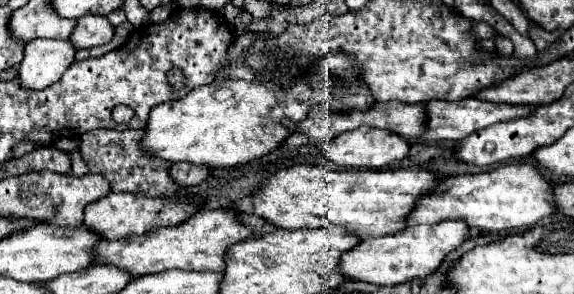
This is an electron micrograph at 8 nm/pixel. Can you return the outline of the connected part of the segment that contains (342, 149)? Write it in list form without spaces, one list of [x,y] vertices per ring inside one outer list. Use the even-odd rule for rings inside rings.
[[[358,127],[348,133],[340,133],[336,139],[332,139],[326,147],[324,153],[336,167],[366,167],[366,169],[384,169],[390,167],[392,163],[400,161],[402,157],[408,155],[408,141],[392,131],[386,129],[374,129],[374,127]]]

